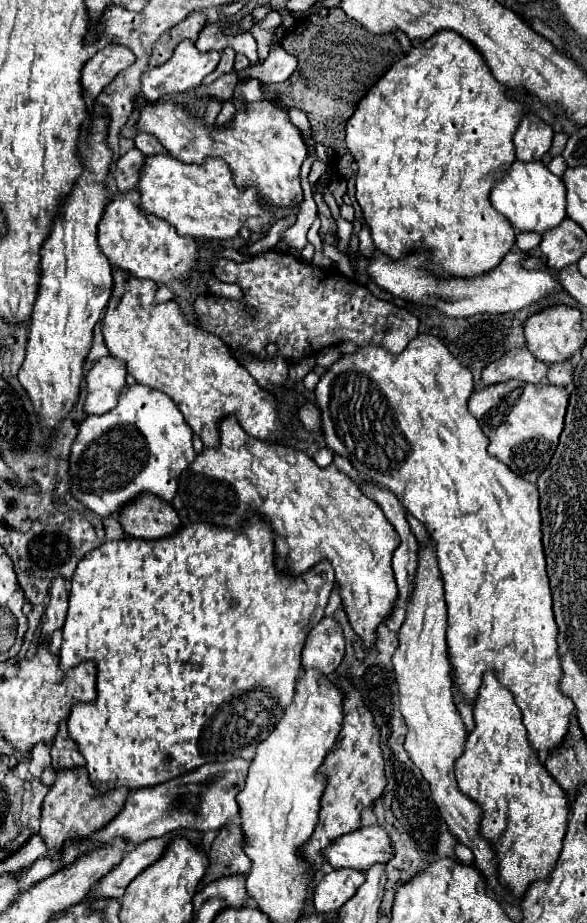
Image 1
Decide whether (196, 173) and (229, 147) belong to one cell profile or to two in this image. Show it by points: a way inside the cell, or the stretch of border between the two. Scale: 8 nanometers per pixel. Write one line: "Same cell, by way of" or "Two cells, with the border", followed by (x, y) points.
Two cells, with the border (174, 158), (187, 164), (202, 164), (207, 161), (207, 158), (220, 158), (229, 166), (234, 179)

